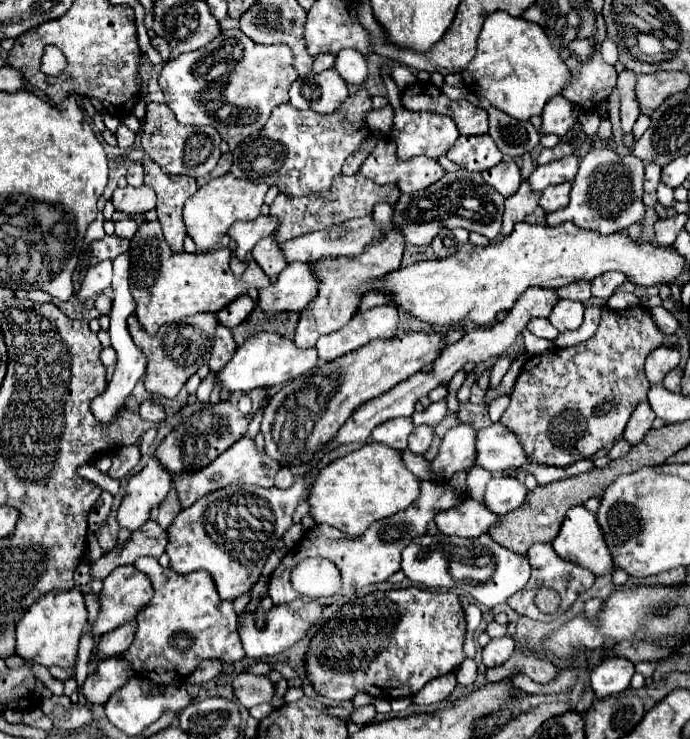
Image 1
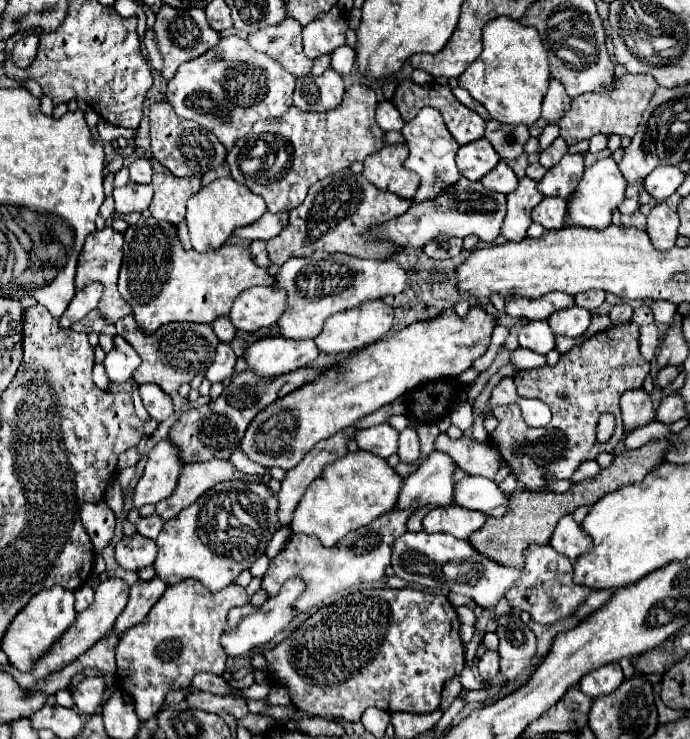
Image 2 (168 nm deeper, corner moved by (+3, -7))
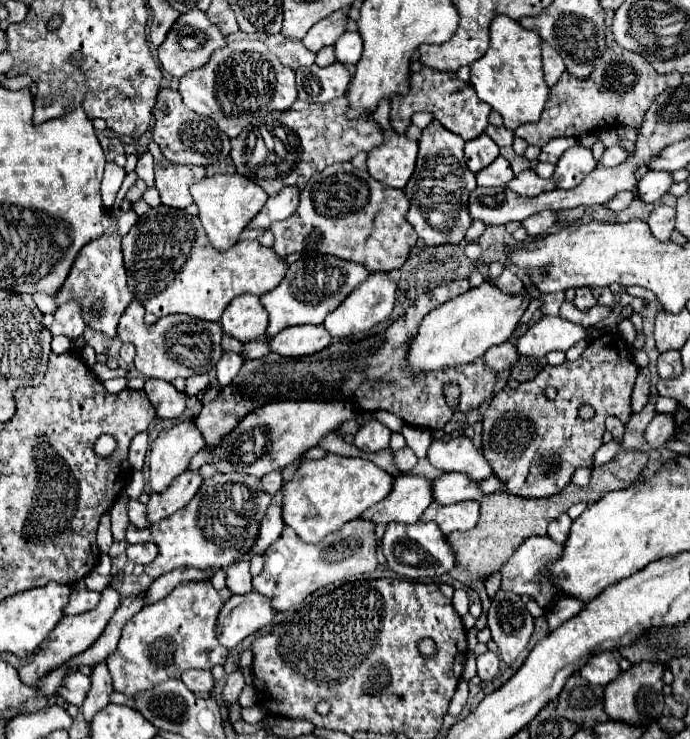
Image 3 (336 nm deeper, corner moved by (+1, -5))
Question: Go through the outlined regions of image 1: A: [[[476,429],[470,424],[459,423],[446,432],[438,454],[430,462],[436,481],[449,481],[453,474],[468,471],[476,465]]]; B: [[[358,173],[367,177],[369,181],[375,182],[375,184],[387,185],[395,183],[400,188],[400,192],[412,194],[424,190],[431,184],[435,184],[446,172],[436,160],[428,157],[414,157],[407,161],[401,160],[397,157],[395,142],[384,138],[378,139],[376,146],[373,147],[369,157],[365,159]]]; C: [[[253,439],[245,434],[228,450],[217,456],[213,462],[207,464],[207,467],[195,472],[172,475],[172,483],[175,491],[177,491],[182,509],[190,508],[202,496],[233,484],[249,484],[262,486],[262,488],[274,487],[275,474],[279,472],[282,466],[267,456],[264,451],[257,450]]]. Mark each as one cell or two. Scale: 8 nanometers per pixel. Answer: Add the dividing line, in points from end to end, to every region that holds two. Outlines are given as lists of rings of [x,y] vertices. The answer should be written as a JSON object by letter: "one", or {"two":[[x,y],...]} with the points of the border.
{"A":"one","B":"one","C":"one"}

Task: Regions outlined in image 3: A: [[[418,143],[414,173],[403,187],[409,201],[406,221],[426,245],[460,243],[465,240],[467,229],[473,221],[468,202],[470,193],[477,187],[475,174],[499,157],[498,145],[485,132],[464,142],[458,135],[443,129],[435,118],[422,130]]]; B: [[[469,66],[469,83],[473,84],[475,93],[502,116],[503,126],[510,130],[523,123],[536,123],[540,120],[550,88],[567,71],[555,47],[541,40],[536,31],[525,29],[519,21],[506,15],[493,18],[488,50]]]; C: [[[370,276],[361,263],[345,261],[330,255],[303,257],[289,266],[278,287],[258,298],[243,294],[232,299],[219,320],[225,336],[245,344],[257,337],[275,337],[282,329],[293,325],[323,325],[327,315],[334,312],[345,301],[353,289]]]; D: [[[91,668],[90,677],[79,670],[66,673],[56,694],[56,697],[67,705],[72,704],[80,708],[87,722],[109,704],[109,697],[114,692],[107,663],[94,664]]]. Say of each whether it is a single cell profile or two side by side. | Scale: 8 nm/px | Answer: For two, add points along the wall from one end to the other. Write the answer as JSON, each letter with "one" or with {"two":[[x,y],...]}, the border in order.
{"A":{"two":[[465,142],[463,147],[464,159],[467,167],[474,174]]},"B":{"two":[[541,40],[540,58],[542,73],[543,79],[549,88]]},"C":{"two":[[260,298],[259,302],[268,317],[265,329],[266,334]]},"D":{"two":[[90,677],[90,685],[80,708]]}}

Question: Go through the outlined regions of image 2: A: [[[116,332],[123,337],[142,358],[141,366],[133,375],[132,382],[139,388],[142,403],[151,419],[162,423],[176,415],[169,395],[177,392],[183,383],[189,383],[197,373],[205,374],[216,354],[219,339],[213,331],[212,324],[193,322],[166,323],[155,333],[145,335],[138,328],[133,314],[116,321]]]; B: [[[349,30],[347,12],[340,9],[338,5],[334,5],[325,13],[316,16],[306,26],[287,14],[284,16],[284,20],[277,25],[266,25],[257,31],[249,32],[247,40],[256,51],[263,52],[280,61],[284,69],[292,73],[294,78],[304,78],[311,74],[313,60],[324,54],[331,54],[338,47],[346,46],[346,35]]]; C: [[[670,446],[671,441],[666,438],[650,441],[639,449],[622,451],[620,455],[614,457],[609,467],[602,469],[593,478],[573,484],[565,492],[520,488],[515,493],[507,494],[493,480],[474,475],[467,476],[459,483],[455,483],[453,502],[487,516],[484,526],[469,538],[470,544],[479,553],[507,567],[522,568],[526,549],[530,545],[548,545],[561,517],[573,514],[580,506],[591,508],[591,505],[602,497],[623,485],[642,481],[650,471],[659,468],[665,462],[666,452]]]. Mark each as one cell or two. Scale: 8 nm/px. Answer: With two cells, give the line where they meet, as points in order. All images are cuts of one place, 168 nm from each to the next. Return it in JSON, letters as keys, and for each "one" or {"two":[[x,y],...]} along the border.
{"A":{"two":[[138,387],[146,383],[152,383],[168,395]]},"B":{"two":[[303,26],[300,32],[302,52],[312,60]]},"C":{"two":[[509,494],[506,513],[502,517],[487,516]]}}

